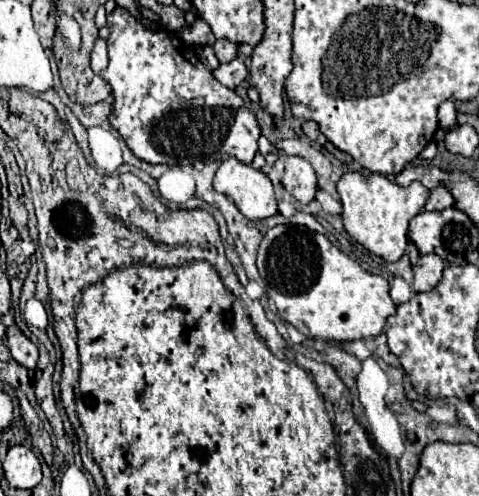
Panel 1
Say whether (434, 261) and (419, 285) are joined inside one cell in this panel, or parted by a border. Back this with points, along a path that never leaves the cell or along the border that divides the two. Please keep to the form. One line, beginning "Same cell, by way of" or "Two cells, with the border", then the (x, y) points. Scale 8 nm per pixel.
Same cell, by way of (424, 273)

